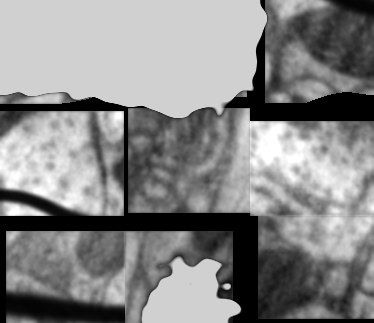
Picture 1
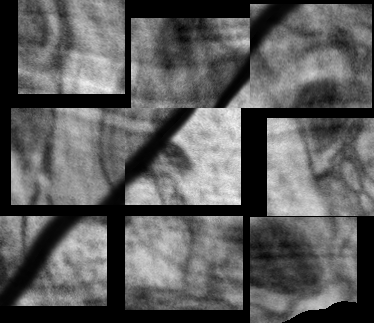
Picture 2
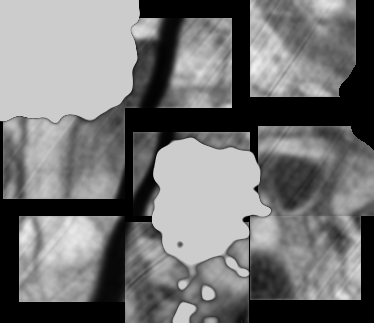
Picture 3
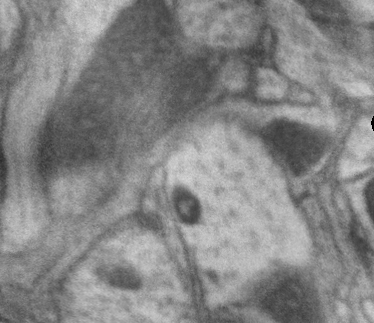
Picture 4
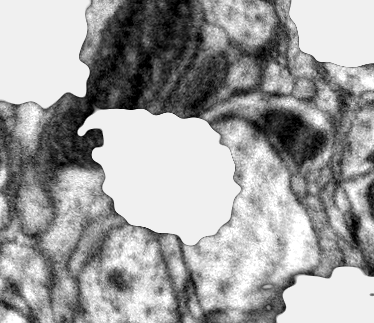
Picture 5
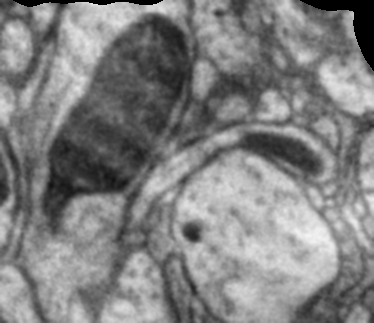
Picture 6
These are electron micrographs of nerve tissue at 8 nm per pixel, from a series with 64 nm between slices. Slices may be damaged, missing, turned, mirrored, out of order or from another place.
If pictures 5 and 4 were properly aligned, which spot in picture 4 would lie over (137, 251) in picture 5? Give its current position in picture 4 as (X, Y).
(142, 251)

